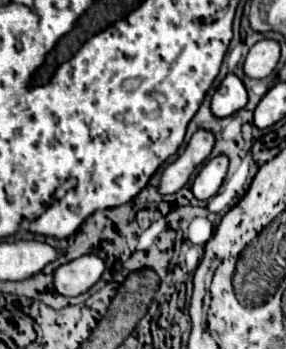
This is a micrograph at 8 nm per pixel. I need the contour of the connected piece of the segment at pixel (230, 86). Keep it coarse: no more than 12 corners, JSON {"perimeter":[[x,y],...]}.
{"perimeter":[[229,73],[213,93],[215,117],[247,105],[241,79]]}

